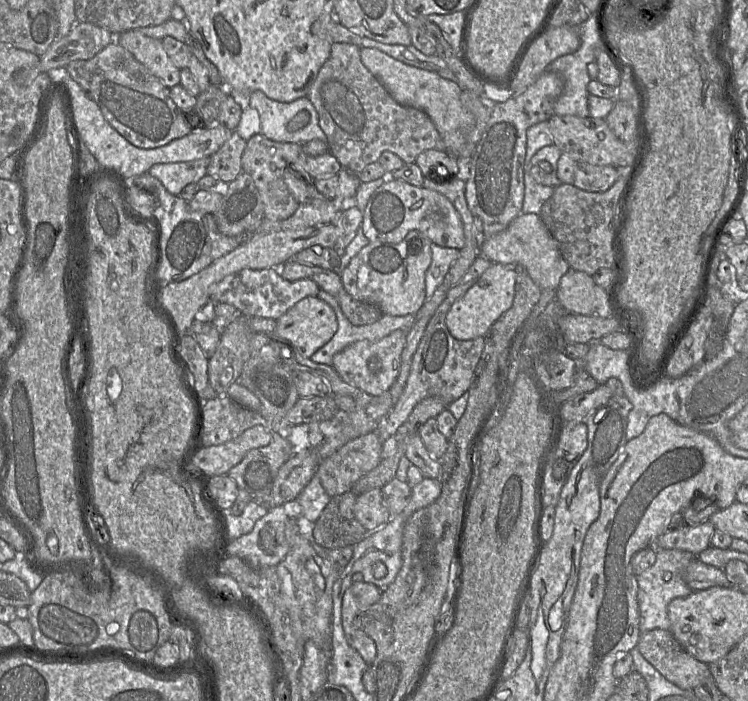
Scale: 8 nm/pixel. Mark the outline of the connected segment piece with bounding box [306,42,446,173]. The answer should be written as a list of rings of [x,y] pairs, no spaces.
[[[334,42],[329,58],[320,68],[306,96],[318,113],[319,126],[326,135],[329,151],[341,167],[359,173],[367,165],[377,162],[385,151],[396,154],[405,164],[416,163],[417,156],[429,149],[446,151],[446,145],[431,118],[420,109],[397,103],[362,63],[360,49],[355,44]]]

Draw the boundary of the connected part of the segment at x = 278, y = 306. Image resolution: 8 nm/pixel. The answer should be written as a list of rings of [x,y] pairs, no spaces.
[[[273,268],[243,269],[224,277],[212,286],[210,300],[231,304],[247,317],[277,320],[300,300],[308,296],[317,296],[319,290],[319,286],[311,279],[288,281]]]

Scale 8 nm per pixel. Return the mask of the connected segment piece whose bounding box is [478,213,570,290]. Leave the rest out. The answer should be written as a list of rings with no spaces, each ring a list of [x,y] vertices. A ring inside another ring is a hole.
[[[521,213],[507,228],[487,239],[479,246],[479,255],[492,263],[518,263],[541,289],[558,288],[561,277],[570,269],[558,247],[558,242],[551,235],[540,215]]]

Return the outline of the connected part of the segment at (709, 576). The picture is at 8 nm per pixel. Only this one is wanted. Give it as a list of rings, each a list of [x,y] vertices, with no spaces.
[[[698,558],[687,565],[682,577],[692,591],[706,590],[714,586],[732,587],[724,570],[705,564]]]

